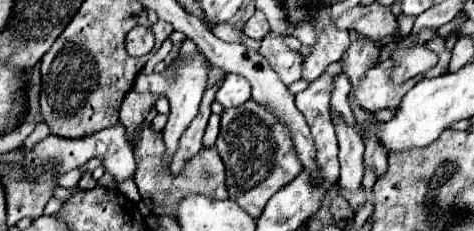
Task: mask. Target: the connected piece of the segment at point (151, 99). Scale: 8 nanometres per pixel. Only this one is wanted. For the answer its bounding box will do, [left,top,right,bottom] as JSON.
[119,89,159,143]

